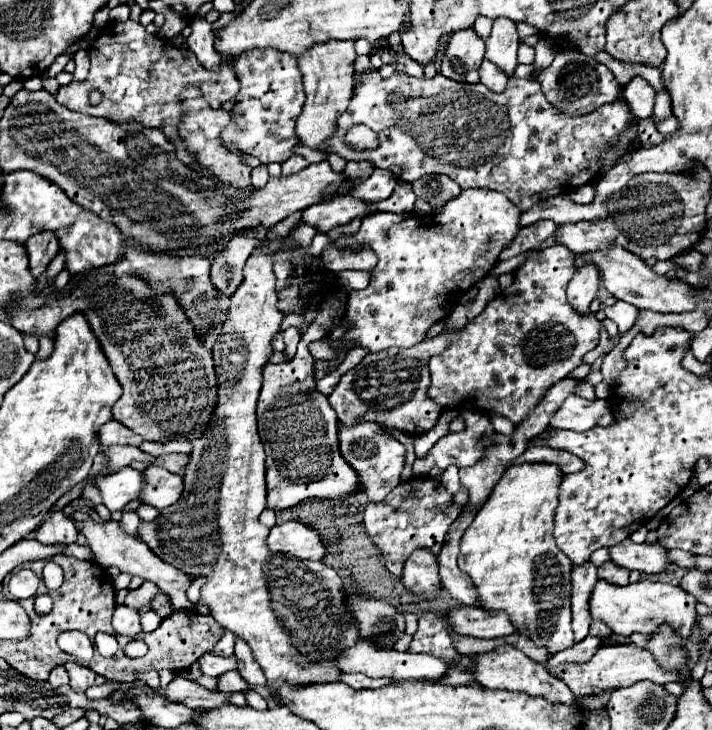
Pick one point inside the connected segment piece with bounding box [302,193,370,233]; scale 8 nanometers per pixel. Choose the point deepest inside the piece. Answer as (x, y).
(324, 216)

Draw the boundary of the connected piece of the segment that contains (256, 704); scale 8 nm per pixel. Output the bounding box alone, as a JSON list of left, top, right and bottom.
[246,691,268,711]

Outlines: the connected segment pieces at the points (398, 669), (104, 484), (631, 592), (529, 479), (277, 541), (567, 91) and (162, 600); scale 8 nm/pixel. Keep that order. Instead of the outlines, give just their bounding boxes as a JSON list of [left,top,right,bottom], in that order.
[[338,639,448,681],[98,467,144,511],[588,579,696,637],[458,465,574,655],[266,521,326,561],[536,51,622,115],[152,593,174,619]]

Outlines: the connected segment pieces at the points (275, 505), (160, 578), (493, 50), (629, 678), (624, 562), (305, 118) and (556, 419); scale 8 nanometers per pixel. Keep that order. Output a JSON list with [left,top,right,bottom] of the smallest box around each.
[[258,295,360,511],[78,519,192,609],[486,17,518,75],[552,645,680,695],[610,539,670,573],[296,41,356,151],[550,395,610,431]]

